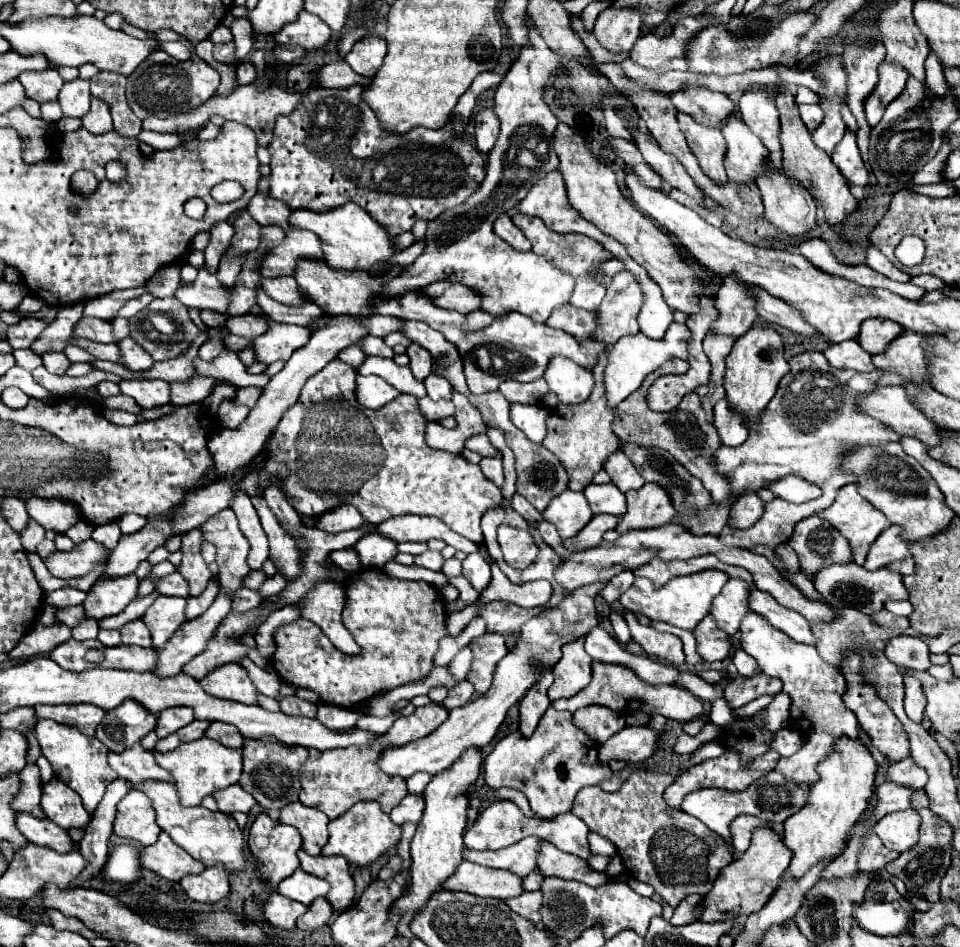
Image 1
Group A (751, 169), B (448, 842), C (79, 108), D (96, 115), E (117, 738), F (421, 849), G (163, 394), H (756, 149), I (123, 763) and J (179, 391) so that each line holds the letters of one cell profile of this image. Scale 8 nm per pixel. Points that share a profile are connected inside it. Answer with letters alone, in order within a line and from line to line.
A H
B F
C
D
E
G
I
J

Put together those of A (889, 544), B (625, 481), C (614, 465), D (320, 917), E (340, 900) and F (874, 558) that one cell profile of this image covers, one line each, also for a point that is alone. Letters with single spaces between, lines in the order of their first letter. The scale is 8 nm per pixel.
A F
B C
D
E

